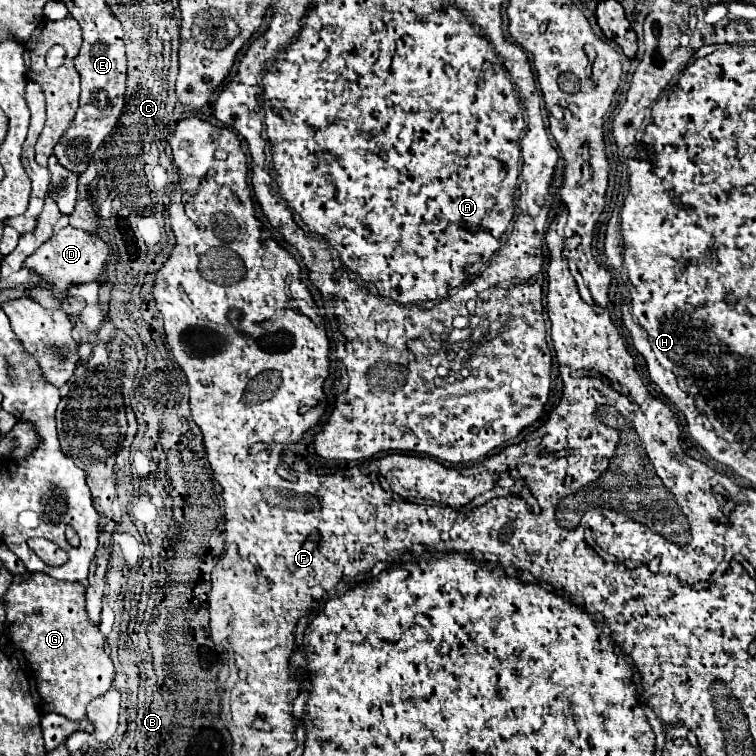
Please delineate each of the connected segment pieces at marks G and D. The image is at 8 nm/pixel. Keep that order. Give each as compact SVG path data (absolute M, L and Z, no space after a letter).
M32 574L30 580L16 576L6 592L8 634L42 716L56 712L80 720L86 716L86 704L112 686L114 666L104 652L104 634L88 620L80 582L54 580L46 574Z
M66 226L58 234L54 234L48 242L44 242L36 254L28 256L24 268L46 280L46 286L34 286L28 290L28 298L40 304L42 308L62 308L72 286L98 282L102 268L108 258L108 244L98 234L88 234L84 230Z

